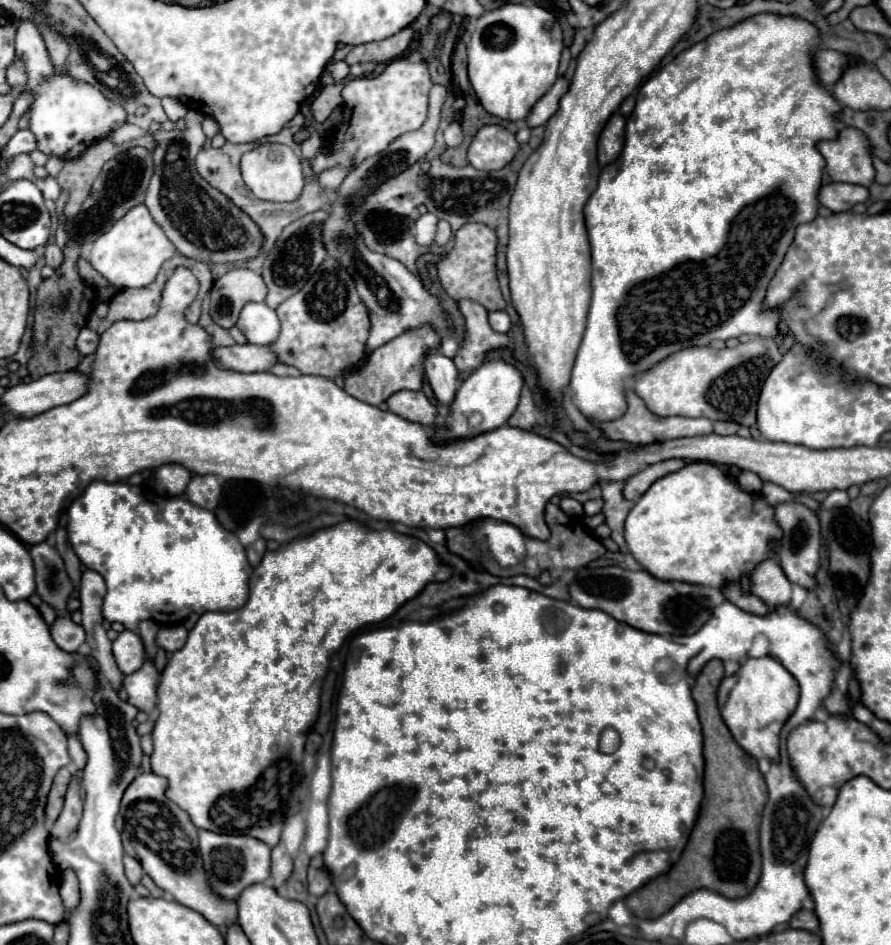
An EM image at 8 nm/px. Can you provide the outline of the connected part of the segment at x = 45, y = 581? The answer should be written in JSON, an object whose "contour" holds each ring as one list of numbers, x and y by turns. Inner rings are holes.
{"contour":[[39,542,29,548,35,564,37,594,57,608,57,614,67,614,67,600,73,594,73,584,65,572,59,552,47,542]]}

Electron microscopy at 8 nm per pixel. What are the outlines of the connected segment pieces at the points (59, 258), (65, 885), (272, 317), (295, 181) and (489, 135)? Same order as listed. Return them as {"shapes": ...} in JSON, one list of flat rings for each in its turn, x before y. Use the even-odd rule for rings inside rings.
{"shapes":[[[47,244,43,248,43,254,45,254,45,260,47,260,47,266,51,266,53,270,57,270,63,264,63,252,57,244]],[[65,870,63,872,63,880,61,880,61,900,63,900,63,906,65,906,65,912,71,912,77,908,79,904,79,880,75,876,75,872,71,870]],[[251,302,243,308,237,328,251,344,273,344,279,336,279,318,265,302]],[[261,144,259,148,247,152,241,160,241,174,249,190,257,198,269,202,295,202,305,186,301,160,295,156,295,152,289,146,283,144]],[[483,126,467,150,467,160,471,166,493,172,507,166,517,154,519,144,515,134,503,126]]]}

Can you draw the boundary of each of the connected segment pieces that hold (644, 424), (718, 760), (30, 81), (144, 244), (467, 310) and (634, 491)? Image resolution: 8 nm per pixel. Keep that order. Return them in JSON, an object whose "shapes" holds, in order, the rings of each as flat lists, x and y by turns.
{"shapes":[[[633,388,627,390,627,402,629,402,629,410,627,410,625,418,603,426,607,438,611,438,611,440,627,440,633,444,651,444,651,442,665,442,665,440,675,440,675,438,707,436,713,432,713,420,707,420,707,418,683,418,683,416,661,418,661,416,651,414,647,410,645,402,633,392]],[[711,660,697,676,693,686,693,700,697,702,697,712,705,736,705,798,701,804,699,820,691,832,691,840,683,850,681,860,667,874,657,876,647,886,625,898,625,906,635,918,655,920,671,910,683,896,701,888,733,900,743,898,753,892,761,878,759,826,763,808,767,804,767,784,757,768,757,760,739,748,729,728,725,726,721,712,717,710,717,688,723,676,723,662]],[[19,22,15,56,25,64,27,84,23,92,33,96,29,106,29,130,35,134,37,150,43,154,73,160,127,122,127,110,111,102,101,90,85,80,69,76,67,72,55,72,47,54,47,46,31,22]],[[139,204,139,208,131,208,131,212,123,216,123,220,115,222,93,242,89,264,115,288,141,288,151,284,161,264,175,254,177,252,175,248,171,248,167,236,163,236,163,230,155,224,155,220,151,220,147,206]],[[463,300,459,304,459,308,465,316,467,336,453,360,455,360,455,366,459,368,459,372,467,372,469,368,471,370,479,368,479,364,485,362,485,354,489,350,503,348,509,338,507,338,507,334,499,334,489,326,487,310,481,304]],[[671,458,671,460,657,462,657,464,649,464,647,468,643,468,641,472,633,474,633,476,627,480,627,484,625,484,625,488,623,488,625,498,637,502,637,500,649,490,649,486,651,486,655,480,659,480,659,478,671,474,671,472,677,472,677,470,681,470,683,466,685,466,685,460,679,460,679,458]]]}

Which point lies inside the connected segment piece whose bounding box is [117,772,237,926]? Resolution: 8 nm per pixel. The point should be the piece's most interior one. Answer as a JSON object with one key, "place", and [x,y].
{"place":[156,831]}

